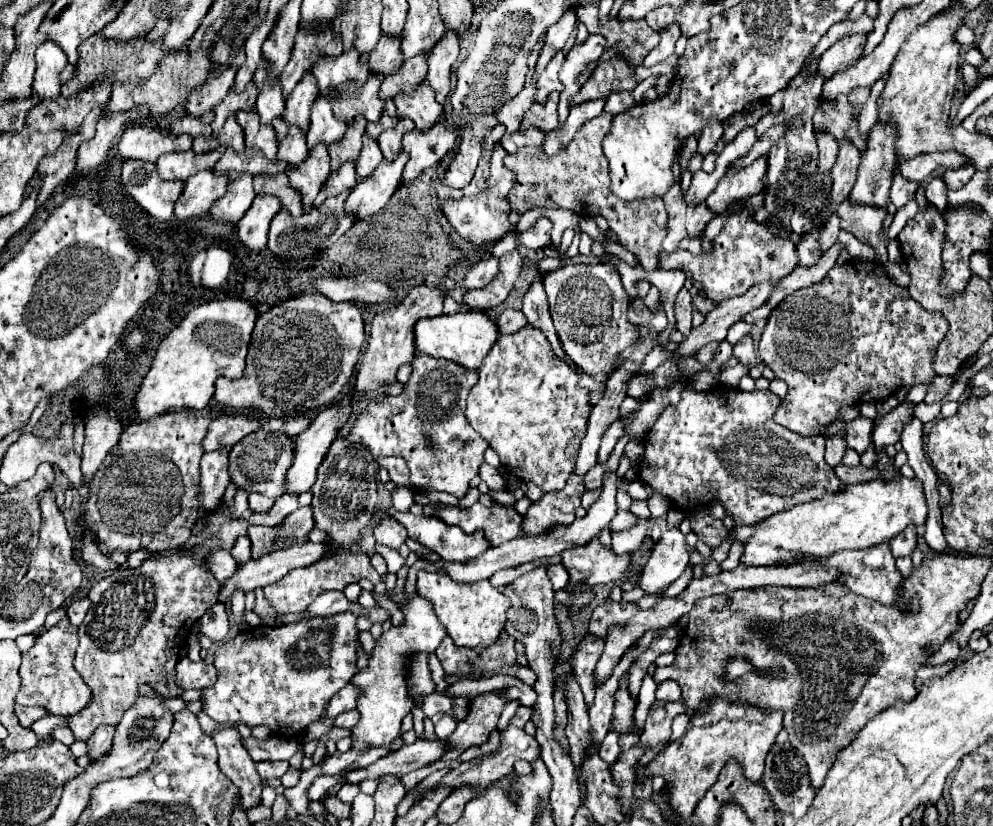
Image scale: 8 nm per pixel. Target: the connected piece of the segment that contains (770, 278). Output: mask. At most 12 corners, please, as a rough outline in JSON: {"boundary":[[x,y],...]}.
{"boundary":[[728,208],[712,252],[688,268],[722,302],[796,264],[792,240],[776,238],[754,210]]}

